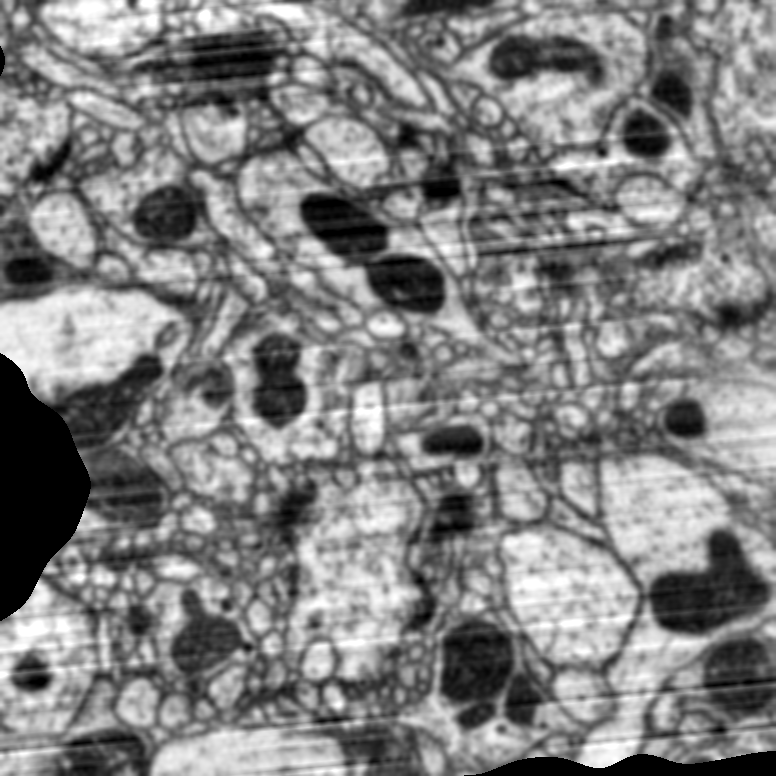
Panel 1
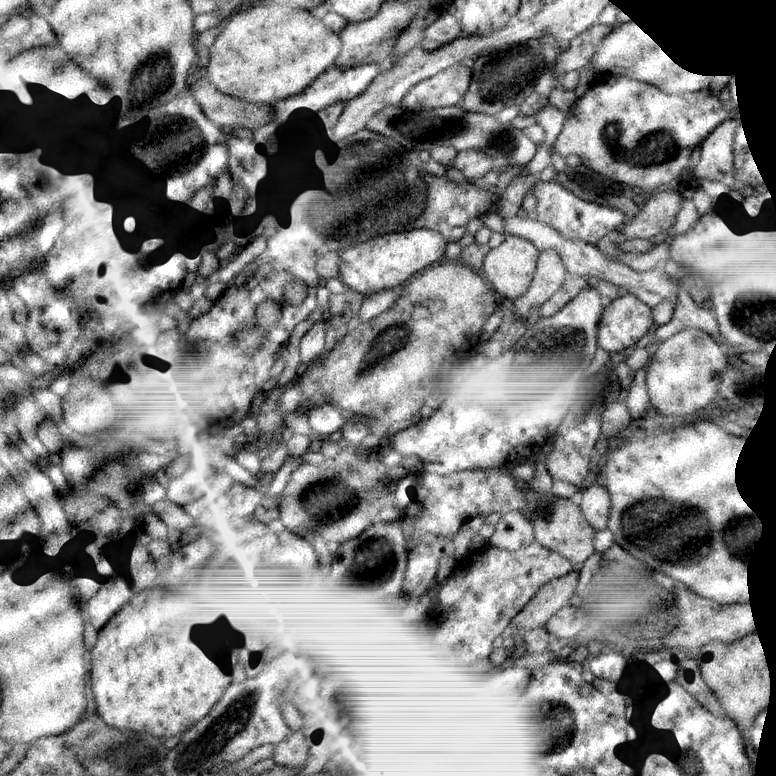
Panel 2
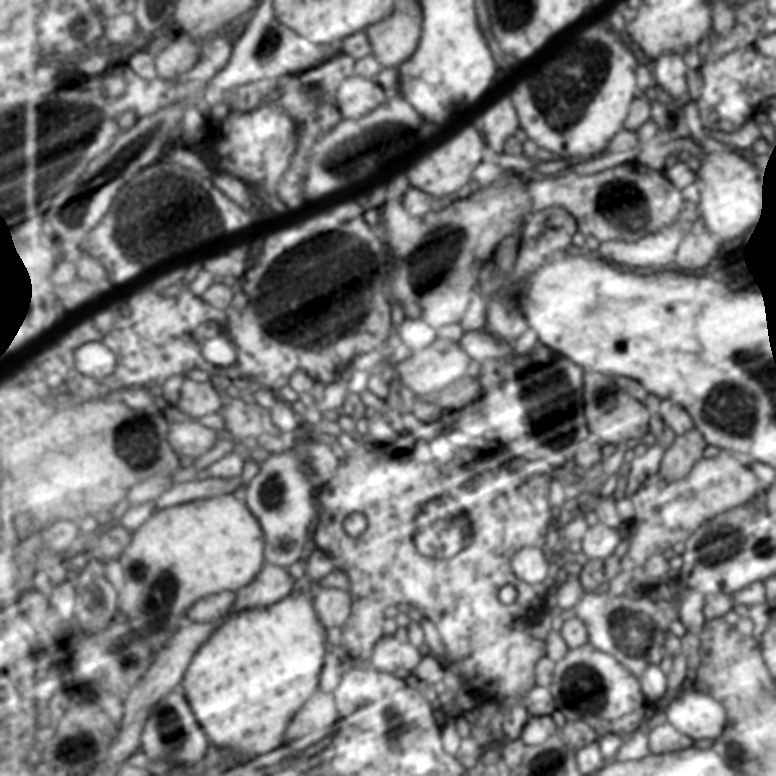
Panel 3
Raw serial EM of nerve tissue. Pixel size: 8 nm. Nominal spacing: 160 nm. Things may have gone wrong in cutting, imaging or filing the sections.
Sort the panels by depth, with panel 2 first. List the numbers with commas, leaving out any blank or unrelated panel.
2, 1, 3

